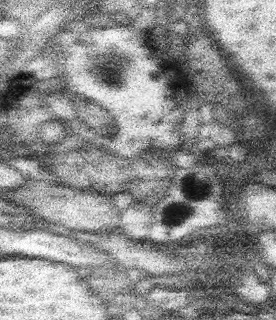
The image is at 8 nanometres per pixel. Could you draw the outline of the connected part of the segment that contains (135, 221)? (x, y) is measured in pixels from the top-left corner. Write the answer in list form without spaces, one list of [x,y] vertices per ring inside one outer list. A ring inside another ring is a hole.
[[[137,200],[134,205],[122,210],[119,231],[133,241],[147,241],[153,216],[154,210],[144,201]]]

